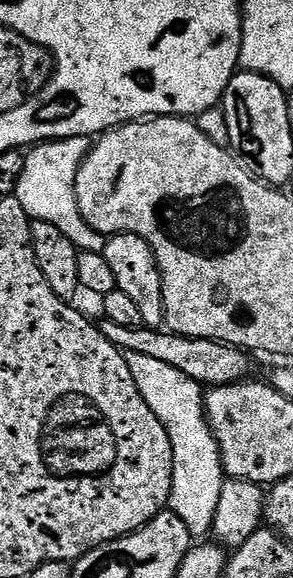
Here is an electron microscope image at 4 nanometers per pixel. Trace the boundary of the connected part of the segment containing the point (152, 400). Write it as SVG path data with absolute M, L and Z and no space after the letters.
M125 353L125 362L131 371L131 379L135 379L135 387L139 387L139 395L143 395L143 403L155 411L155 419L165 425L171 439L173 486L168 508L179 515L183 523L187 523L190 538L204 538L201 536L213 528L215 511L219 508L219 491L223 491L227 478L217 436L205 416L203 387L195 379L183 375L183 371L175 371L175 367L170 367L168 363L151 359L151 355Z

